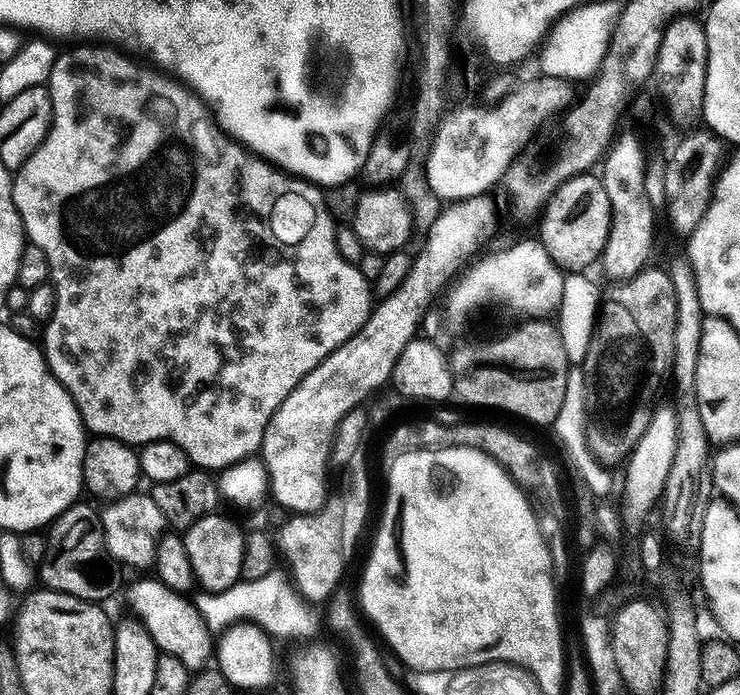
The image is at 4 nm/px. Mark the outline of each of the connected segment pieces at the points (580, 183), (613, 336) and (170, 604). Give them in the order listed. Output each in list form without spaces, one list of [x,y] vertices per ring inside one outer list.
[[[596,174],[575,176],[560,187],[539,217],[538,239],[565,273],[584,272],[604,255],[611,217],[610,198],[606,198],[603,179]]]
[[[663,267],[643,268],[629,280],[621,280],[613,285],[613,288],[603,289],[600,310],[596,313],[596,329],[592,332],[590,350],[586,350],[586,358],[582,365],[590,409],[588,445],[596,459],[605,466],[612,466],[615,460],[623,461],[631,453],[638,438],[642,438],[652,417],[660,379],[664,375],[667,377],[672,367],[676,325],[674,282],[670,282],[668,273]]]
[[[136,580],[128,588],[128,604],[132,607],[131,615],[135,617],[145,630],[154,638],[157,649],[163,655],[178,658],[182,666],[190,670],[200,670],[211,659],[214,642],[208,631],[202,614],[195,603],[187,595],[170,590],[161,580]]]

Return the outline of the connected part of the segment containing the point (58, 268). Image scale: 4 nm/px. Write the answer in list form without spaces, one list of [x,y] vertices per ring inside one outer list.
[[[84,42],[81,44],[84,44],[81,48],[68,48],[65,52],[63,49],[57,55],[46,85],[52,99],[52,125],[42,142],[42,146],[38,146],[38,150],[34,150],[34,154],[30,154],[30,158],[26,158],[23,166],[14,173],[12,182],[14,206],[22,218],[27,243],[38,246],[46,254],[46,262],[50,262],[50,283],[52,289],[56,292],[54,314],[42,328],[42,336],[44,332],[44,340],[42,339],[44,361],[47,362],[48,368],[54,374],[54,378],[58,378],[60,385],[70,394],[85,429],[93,437],[109,436],[115,440],[121,440],[123,444],[133,446],[143,446],[150,442],[169,440],[178,446],[182,446],[182,450],[188,455],[189,461],[197,469],[223,470],[240,460],[255,457],[259,453],[260,443],[264,441],[264,431],[274,414],[274,410],[278,410],[278,406],[282,406],[282,402],[286,402],[286,394],[290,394],[290,390],[294,390],[294,386],[298,386],[298,382],[302,382],[302,378],[306,378],[306,374],[310,374],[310,370],[314,370],[314,366],[318,366],[335,348],[342,346],[342,342],[346,342],[354,334],[358,334],[358,330],[362,330],[366,318],[374,307],[374,292],[370,287],[370,281],[360,273],[359,267],[346,262],[346,258],[342,258],[336,241],[337,221],[333,220],[329,214],[324,201],[324,192],[317,185],[312,184],[309,180],[302,180],[299,176],[293,176],[290,172],[285,172],[283,168],[273,164],[271,160],[265,160],[263,156],[257,155],[256,152],[245,147],[239,140],[233,139],[217,123],[213,109],[205,104],[187,84],[177,80],[175,76],[165,74],[147,63],[144,63],[144,65],[139,64],[136,60],[131,60],[128,57],[131,55],[119,47],[109,46],[104,42]]]

